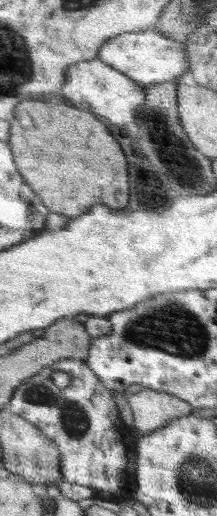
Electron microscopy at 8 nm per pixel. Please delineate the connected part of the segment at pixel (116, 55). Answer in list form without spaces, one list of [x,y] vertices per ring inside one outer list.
[[[156,27],[141,32],[129,32],[102,47],[99,57],[107,64],[125,72],[131,79],[144,85],[181,81],[183,76],[192,72],[188,48],[177,40],[167,37]]]

